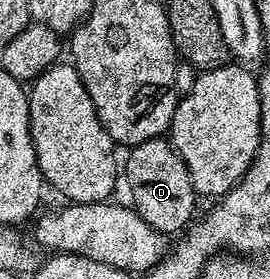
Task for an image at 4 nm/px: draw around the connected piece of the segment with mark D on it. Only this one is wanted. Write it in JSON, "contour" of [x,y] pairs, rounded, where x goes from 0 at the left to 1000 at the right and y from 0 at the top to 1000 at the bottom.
{"contour":[[[611,491],[563,498],[481,523],[474,541],[478,559],[456,570],[456,642],[459,652],[463,642],[478,652],[478,685],[493,695],[493,717],[485,717],[493,753],[515,763],[515,778],[530,778],[530,792],[544,792],[544,806],[559,806],[559,821],[593,828],[615,849],[641,849],[681,832],[719,781],[715,738],[737,724],[737,703],[707,663],[707,620],[693,620],[693,591],[678,591],[637,509]]]}

